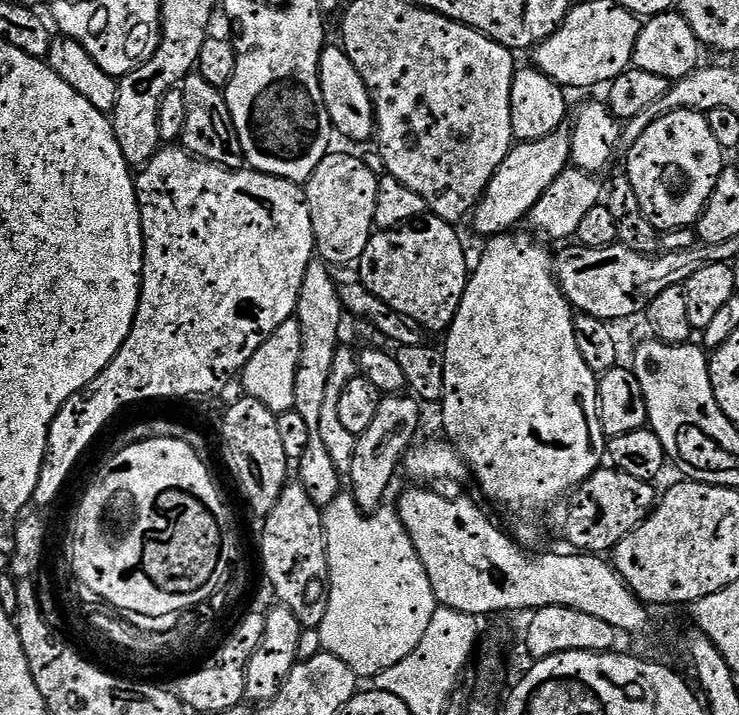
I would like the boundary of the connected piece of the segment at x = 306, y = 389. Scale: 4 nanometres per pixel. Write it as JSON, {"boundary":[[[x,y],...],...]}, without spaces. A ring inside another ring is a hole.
{"boundary":[[[316,258],[308,264],[306,276],[303,278],[302,290],[299,291],[299,300],[296,306],[295,319],[301,330],[301,350],[294,380],[294,407],[293,411],[302,416],[308,425],[308,446],[304,454],[296,462],[298,467],[298,482],[303,486],[310,499],[319,508],[328,505],[339,495],[341,475],[324,448],[318,420],[320,409],[324,403],[324,393],[331,380],[333,360],[340,342],[338,334],[340,324],[344,318],[343,305],[340,302],[339,289],[325,262]]]}

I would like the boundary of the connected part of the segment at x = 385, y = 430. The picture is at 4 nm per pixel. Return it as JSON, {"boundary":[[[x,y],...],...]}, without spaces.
{"boundary":[[[387,395],[383,397],[372,424],[356,439],[350,478],[352,478],[353,488],[351,488],[351,491],[357,501],[376,500],[387,490],[388,479],[391,478],[392,471],[395,468],[397,471],[404,452],[413,443],[412,438],[415,436],[420,424],[421,405],[415,397],[406,396],[388,397]]]}

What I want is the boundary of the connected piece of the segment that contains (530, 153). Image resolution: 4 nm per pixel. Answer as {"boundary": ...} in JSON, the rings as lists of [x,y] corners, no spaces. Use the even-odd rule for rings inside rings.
{"boundary":[[[560,127],[556,132],[541,140],[517,143],[508,151],[508,156],[498,166],[494,178],[490,178],[484,197],[476,204],[470,224],[480,236],[500,236],[508,232],[519,220],[523,221],[532,207],[550,190],[550,182],[558,178],[569,167],[571,158],[571,131]]]}

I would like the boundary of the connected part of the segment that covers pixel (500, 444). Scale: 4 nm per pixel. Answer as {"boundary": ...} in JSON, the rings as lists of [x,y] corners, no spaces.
{"boundary":[[[488,248],[477,266],[473,267],[468,284],[462,296],[460,306],[453,322],[446,331],[444,355],[443,394],[440,401],[442,408],[443,435],[460,454],[461,460],[468,466],[468,471],[480,483],[480,488],[496,504],[501,504],[512,516],[536,516],[543,508],[548,508],[564,491],[575,490],[586,478],[590,478],[601,467],[602,457],[606,452],[606,437],[600,425],[600,411],[596,408],[597,373],[592,372],[579,349],[575,336],[574,309],[561,291],[555,279],[555,257],[544,256],[540,248]]]}

